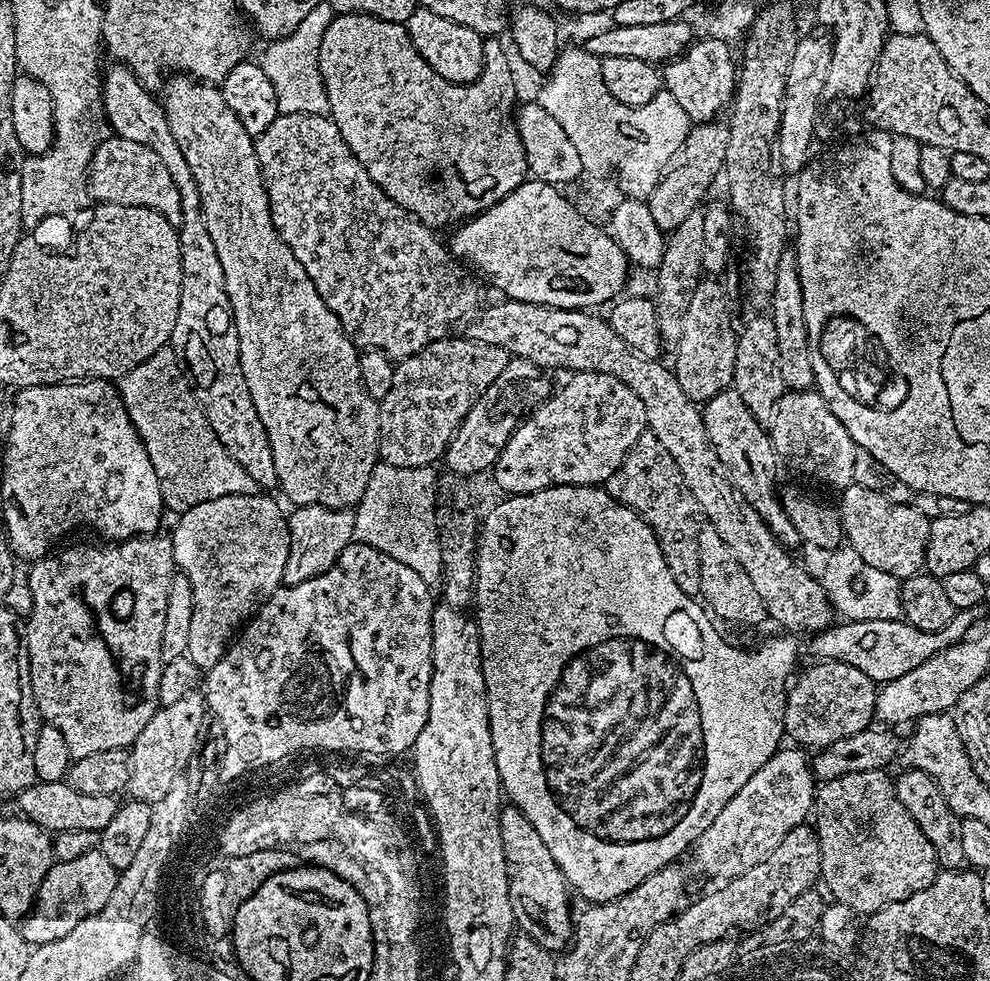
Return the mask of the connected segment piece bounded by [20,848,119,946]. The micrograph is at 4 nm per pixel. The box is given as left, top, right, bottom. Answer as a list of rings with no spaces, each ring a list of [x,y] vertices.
[[[100,849],[90,850],[74,860],[55,861],[40,884],[35,910],[20,924],[23,937],[30,946],[39,946],[64,938],[86,917],[97,913],[115,895],[118,869]]]

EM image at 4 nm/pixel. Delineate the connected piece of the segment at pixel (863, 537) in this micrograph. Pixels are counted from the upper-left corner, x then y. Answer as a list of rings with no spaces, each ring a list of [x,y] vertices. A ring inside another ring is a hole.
[[[853,482],[839,493],[838,515],[840,531],[847,547],[852,548],[874,570],[882,570],[899,581],[917,575],[924,564],[924,550],[928,541],[929,517],[923,516],[909,504],[888,500],[882,493],[866,490]]]

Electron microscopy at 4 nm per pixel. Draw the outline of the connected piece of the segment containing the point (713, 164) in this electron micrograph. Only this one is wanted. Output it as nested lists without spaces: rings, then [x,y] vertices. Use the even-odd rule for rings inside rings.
[[[718,122],[695,125],[689,129],[687,138],[684,140],[684,147],[681,149],[676,165],[673,165],[661,177],[658,186],[649,196],[649,203],[657,206],[660,210],[657,215],[657,227],[664,232],[669,232],[676,228],[682,218],[691,209],[696,208],[702,197],[718,172],[723,171],[726,162],[728,132],[725,125],[720,126]],[[679,164],[679,165],[678,165]]]

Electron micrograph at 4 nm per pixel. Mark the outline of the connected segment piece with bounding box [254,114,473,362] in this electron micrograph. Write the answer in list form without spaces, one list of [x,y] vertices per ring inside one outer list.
[[[280,114],[274,122],[261,134],[255,137],[256,161],[260,164],[260,175],[264,177],[264,189],[268,195],[268,209],[272,215],[272,225],[280,241],[287,246],[298,258],[298,262],[306,270],[310,282],[314,282],[314,290],[326,302],[328,309],[338,318],[338,322],[344,328],[345,334],[360,350],[386,353],[393,362],[404,360],[415,352],[420,352],[434,340],[443,340],[449,335],[448,327],[455,320],[463,321],[473,311],[472,300],[464,293],[464,276],[460,273],[461,265],[455,259],[450,258],[449,249],[439,240],[437,233],[416,219],[402,206],[398,206],[387,196],[377,184],[370,178],[370,174],[358,162],[358,158],[346,146],[338,126],[327,115],[311,116],[310,114]]]

